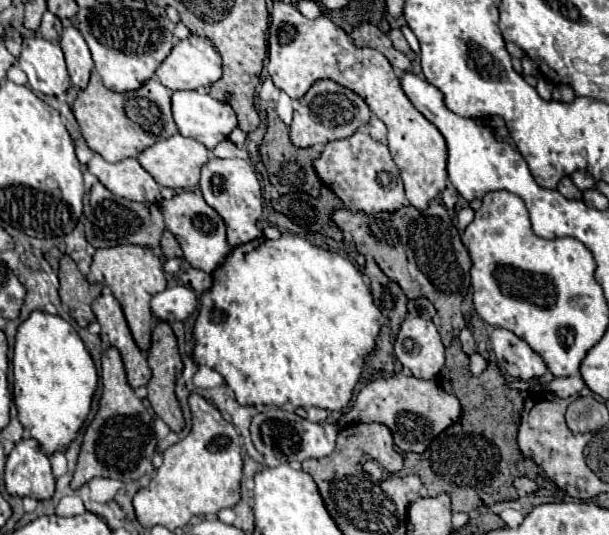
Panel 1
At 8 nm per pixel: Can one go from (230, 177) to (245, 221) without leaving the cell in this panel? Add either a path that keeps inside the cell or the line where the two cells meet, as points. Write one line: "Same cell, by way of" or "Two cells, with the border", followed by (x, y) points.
Same cell, by way of (238, 198)

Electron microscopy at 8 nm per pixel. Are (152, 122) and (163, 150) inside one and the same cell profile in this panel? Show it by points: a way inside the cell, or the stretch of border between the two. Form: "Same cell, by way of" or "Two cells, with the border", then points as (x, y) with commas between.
Two cells, with the border (137, 158), (150, 145), (154, 145), (154, 143), (158, 143), (162, 139), (168, 139), (168, 137), (172, 137), (172, 135), (178, 132)

